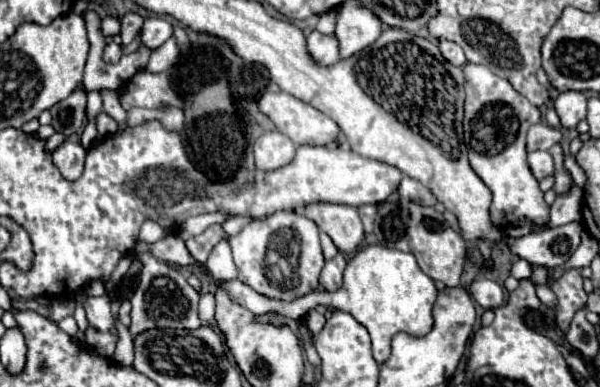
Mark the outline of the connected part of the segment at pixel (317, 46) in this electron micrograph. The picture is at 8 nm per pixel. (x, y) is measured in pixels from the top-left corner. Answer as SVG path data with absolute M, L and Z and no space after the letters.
M312 31L308 35L308 53L320 67L328 67L328 65L338 63L336 37L334 35L328 37L328 35L322 35L318 31Z

